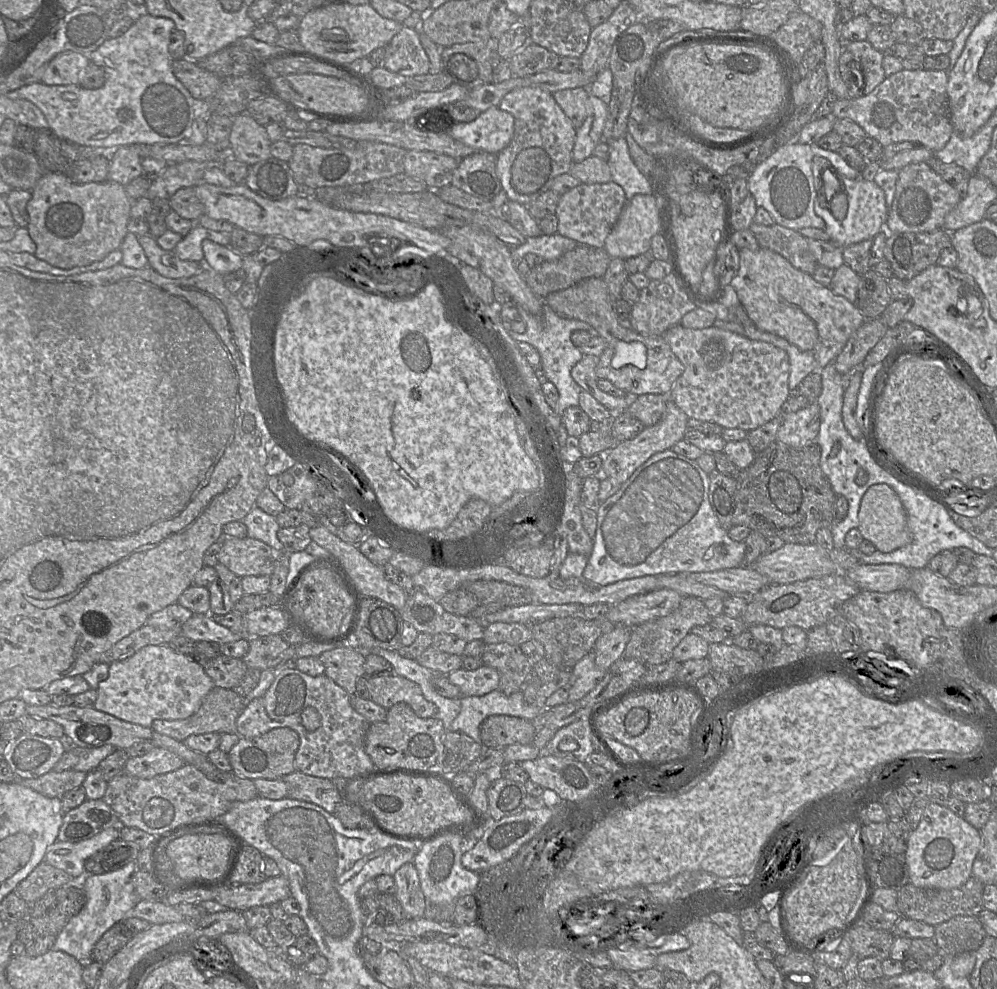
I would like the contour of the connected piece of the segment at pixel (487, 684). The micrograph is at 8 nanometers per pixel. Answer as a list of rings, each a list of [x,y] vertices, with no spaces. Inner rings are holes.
[[[489,666],[476,670],[457,669],[448,674],[449,681],[456,685],[462,696],[484,696],[499,686],[499,673]]]

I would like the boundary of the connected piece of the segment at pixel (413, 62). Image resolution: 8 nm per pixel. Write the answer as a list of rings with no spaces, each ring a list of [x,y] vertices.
[[[403,26],[388,43],[383,66],[406,77],[430,72],[430,62],[419,40],[419,29]]]

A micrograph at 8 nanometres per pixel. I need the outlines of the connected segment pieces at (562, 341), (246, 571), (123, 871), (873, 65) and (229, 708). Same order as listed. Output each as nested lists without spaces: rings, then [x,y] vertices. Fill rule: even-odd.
[[[545,303],[541,316],[531,315],[521,306],[517,306],[517,308],[519,316],[526,324],[526,331],[523,334],[518,334],[510,329],[510,324],[506,324],[506,329],[516,342],[526,342],[539,352],[542,370],[547,380],[556,387],[559,393],[559,399],[554,411],[561,416],[568,407],[576,407],[579,405],[579,394],[582,391],[581,387],[572,378],[571,370],[583,358],[583,354],[573,345],[571,335],[577,330],[587,331],[591,333],[592,336],[598,334],[588,323],[579,320],[566,320],[558,317]]]
[[[223,537],[218,563],[240,578],[271,576],[275,568],[275,551],[261,540],[249,537]]]
[[[135,861],[113,872],[85,874],[79,883],[85,892],[86,904],[56,936],[52,950],[65,952],[81,963],[90,961],[92,950],[103,934],[114,924],[124,921],[141,900],[132,883],[132,875],[136,870]]]
[[[867,40],[844,43],[844,49],[851,52],[854,60],[857,62],[856,65],[853,65],[852,78],[850,79],[850,84],[849,84],[850,97],[859,98],[859,97],[870,94],[886,78],[886,75],[883,69],[883,58],[885,54],[875,49]]]
[[[214,687],[193,715],[182,720],[154,720],[151,729],[181,742],[191,735],[236,733],[236,721],[244,707],[245,698],[235,690]]]

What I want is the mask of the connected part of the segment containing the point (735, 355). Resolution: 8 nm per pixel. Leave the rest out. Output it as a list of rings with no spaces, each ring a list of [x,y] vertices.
[[[678,324],[668,329],[663,338],[684,366],[669,400],[688,418],[748,432],[780,414],[790,392],[790,363],[784,350],[714,326],[689,329]]]

